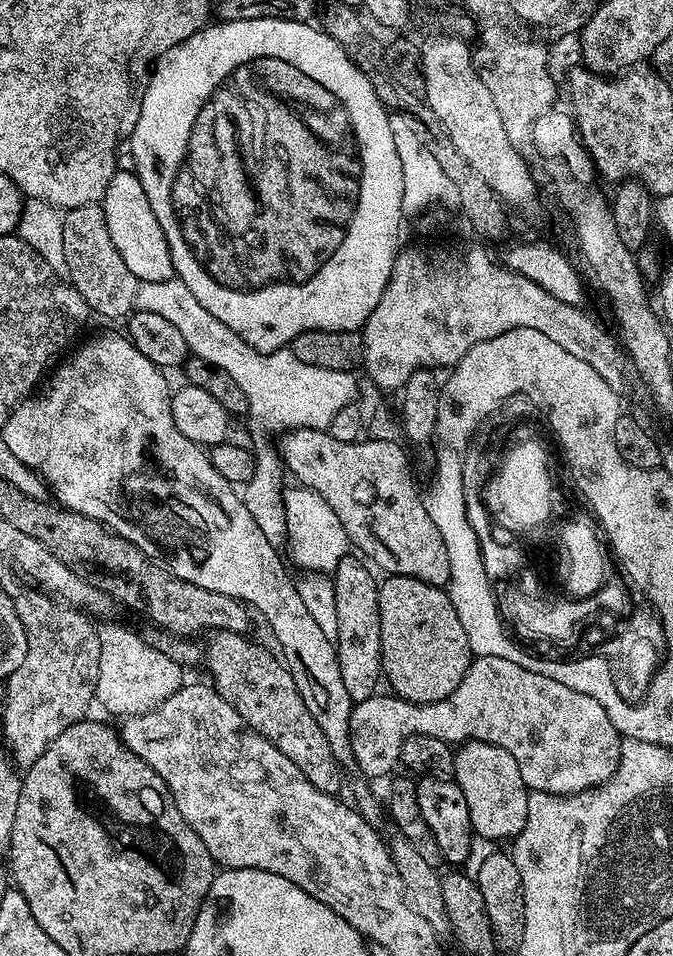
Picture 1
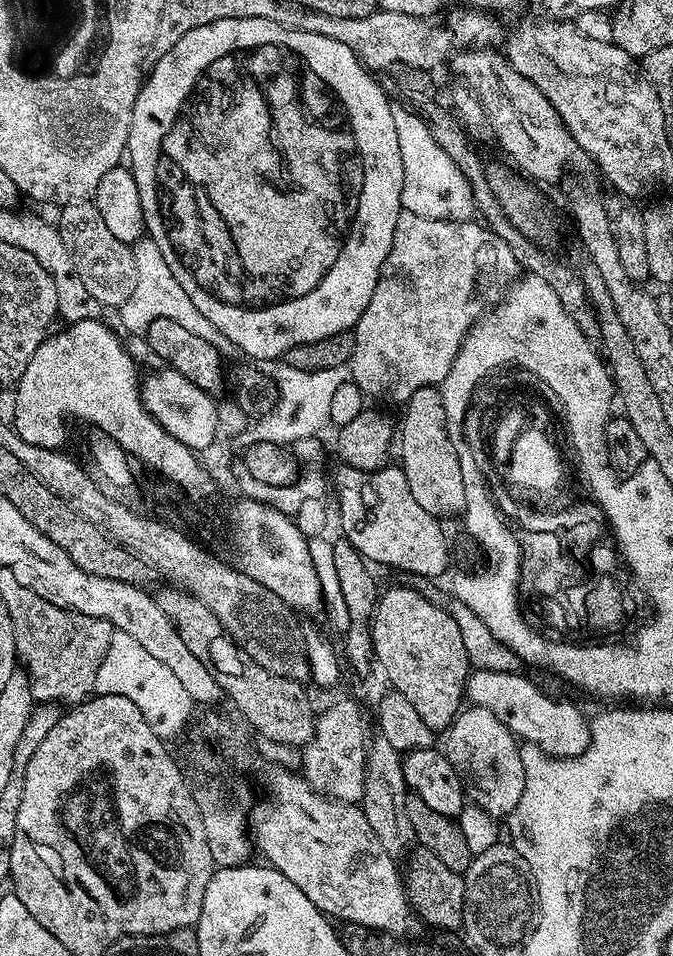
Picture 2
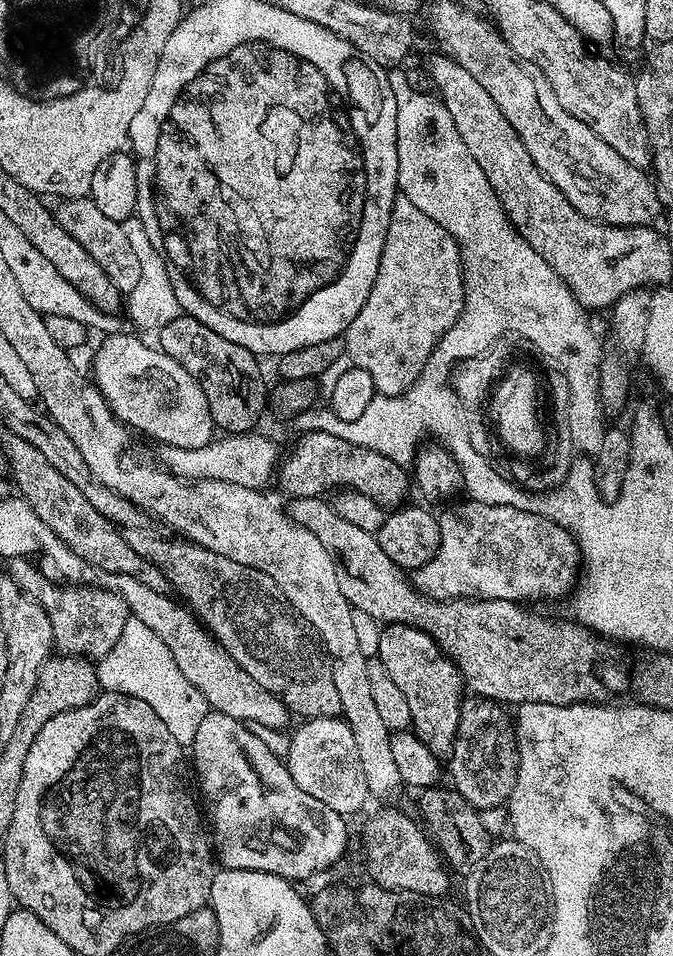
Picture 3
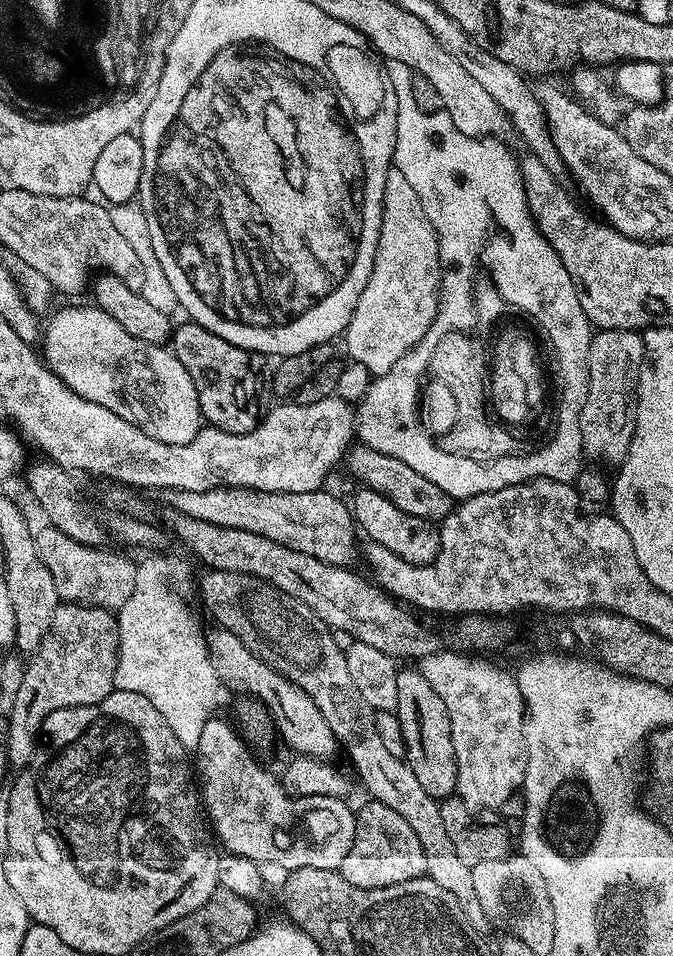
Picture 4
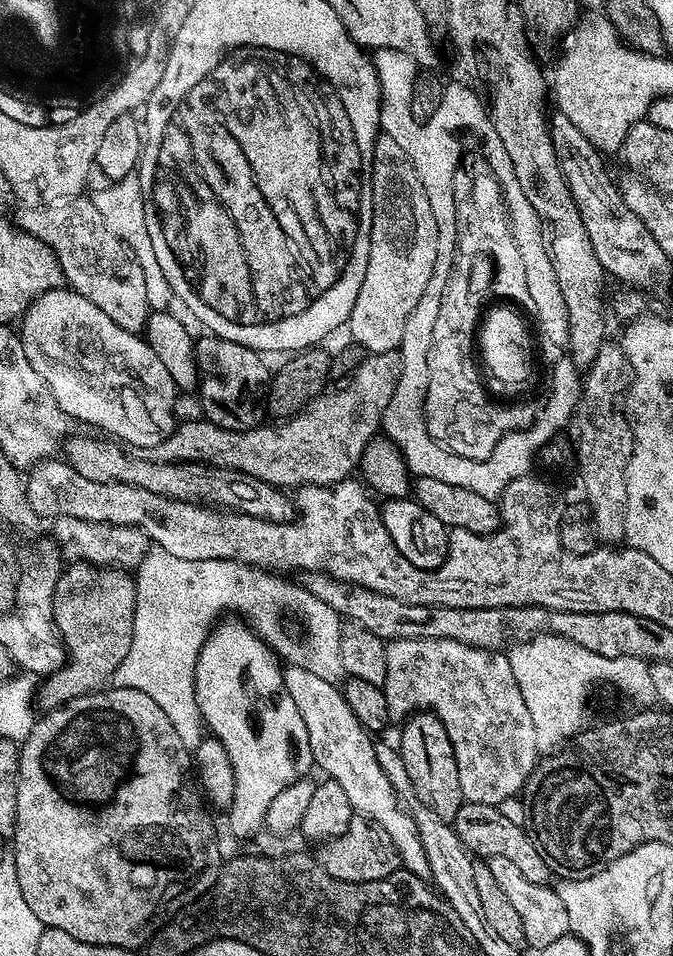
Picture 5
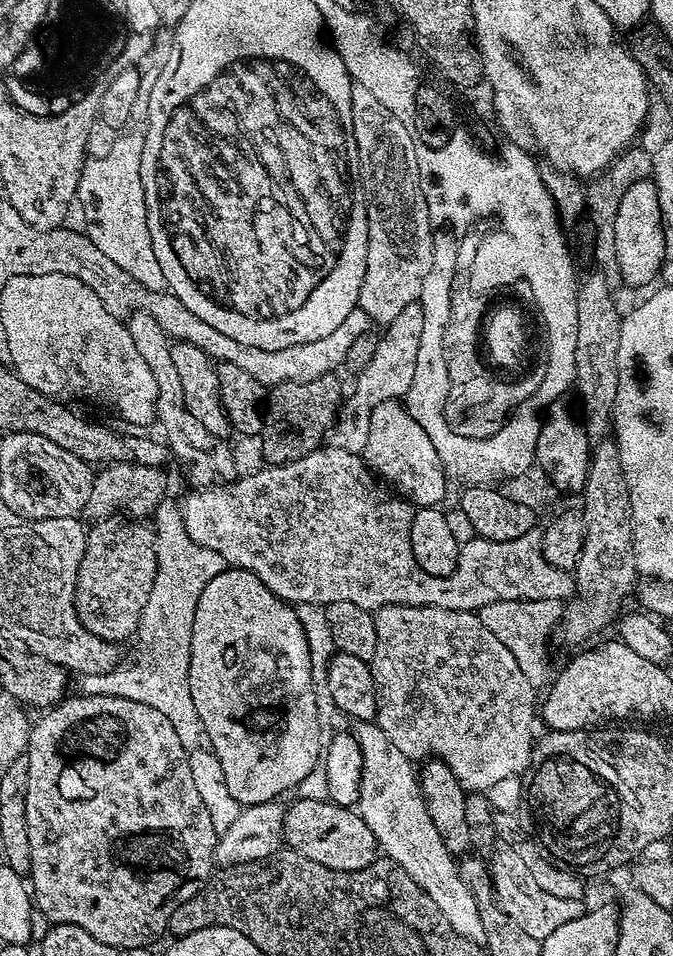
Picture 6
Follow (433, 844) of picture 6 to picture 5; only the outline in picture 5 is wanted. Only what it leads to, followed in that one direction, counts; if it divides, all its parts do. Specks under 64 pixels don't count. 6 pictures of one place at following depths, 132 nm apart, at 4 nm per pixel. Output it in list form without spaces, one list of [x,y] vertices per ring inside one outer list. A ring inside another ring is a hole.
[[[293,664],[284,668],[284,688],[290,698],[294,698],[294,706],[298,706],[302,722],[306,722],[306,734],[310,738],[315,767],[321,768],[325,777],[342,786],[346,798],[350,798],[353,813],[368,816],[378,822],[378,826],[382,826],[382,830],[386,830],[386,834],[394,838],[401,865],[407,871],[427,877],[428,862],[418,838],[418,826],[411,811],[400,805],[401,797],[396,786],[390,782],[390,778],[386,778],[376,757],[377,745],[372,744],[373,737],[368,729],[362,726],[362,722],[358,722],[358,718],[354,718],[354,710],[346,706],[343,691],[336,684],[326,682],[326,678],[318,678],[318,674],[310,674],[310,670],[302,670],[302,666]]]

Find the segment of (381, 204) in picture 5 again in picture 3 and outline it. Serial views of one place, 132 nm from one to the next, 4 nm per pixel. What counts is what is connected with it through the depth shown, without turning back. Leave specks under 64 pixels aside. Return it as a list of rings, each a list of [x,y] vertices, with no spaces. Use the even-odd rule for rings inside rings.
[[[397,195],[390,210],[390,226],[386,230],[386,242],[382,246],[382,258],[378,266],[378,278],[370,286],[370,298],[366,306],[350,322],[344,333],[344,347],[353,365],[366,370],[373,379],[375,391],[382,396],[400,396],[422,374],[426,362],[438,346],[438,342],[454,326],[464,305],[464,263],[460,261],[458,242],[430,214],[422,214],[410,198]]]

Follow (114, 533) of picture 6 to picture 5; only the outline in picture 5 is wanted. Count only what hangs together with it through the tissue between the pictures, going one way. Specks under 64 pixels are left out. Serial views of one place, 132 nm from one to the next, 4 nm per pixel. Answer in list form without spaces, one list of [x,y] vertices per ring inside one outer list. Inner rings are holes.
[[[72,562],[61,571],[52,595],[52,621],[56,623],[56,629],[60,632],[60,639],[64,642],[66,659],[57,672],[47,673],[39,681],[35,695],[35,707],[37,709],[61,708],[63,704],[74,698],[97,691],[115,677],[122,658],[126,658],[126,654],[130,650],[135,605],[136,581],[125,569]]]

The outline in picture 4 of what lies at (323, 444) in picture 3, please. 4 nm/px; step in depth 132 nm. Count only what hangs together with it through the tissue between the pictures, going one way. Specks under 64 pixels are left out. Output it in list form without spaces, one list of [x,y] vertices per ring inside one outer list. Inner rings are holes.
[[[356,442],[349,447],[346,453],[347,464],[348,472],[357,480],[355,482],[357,485],[390,498],[390,502],[394,502],[394,506],[398,506],[400,510],[406,510],[406,514],[414,514],[423,520],[439,522],[452,513],[454,501],[442,490],[440,483],[430,482],[429,477],[422,478],[422,474],[418,474],[418,470],[410,470],[410,466],[406,466],[406,462],[402,462],[390,454],[382,454],[378,450]]]

